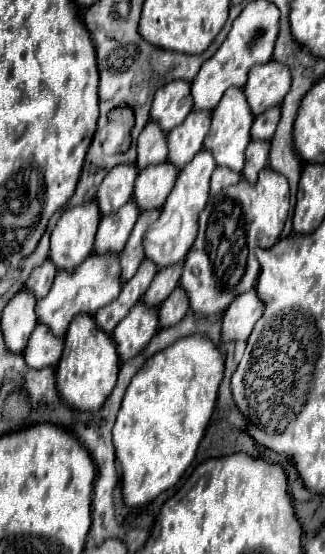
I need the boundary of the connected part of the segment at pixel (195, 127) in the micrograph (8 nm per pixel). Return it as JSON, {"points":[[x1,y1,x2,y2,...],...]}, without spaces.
{"points":[[193,110,177,128,167,136,169,142,169,162,179,170,193,160,193,156,203,150,203,140,211,126,211,112]]}

